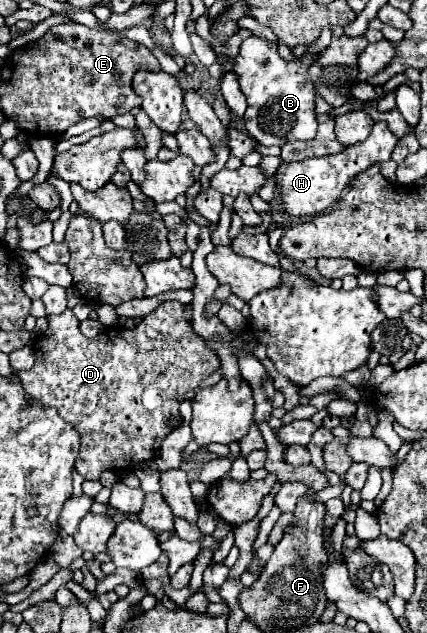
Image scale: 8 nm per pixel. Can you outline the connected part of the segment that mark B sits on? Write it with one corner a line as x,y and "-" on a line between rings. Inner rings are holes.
249,37
241,43
239,55
233,61
231,73
237,75
237,83
241,85
241,91
245,93
247,99
247,111
245,111
245,127
249,135
261,143
261,145
285,145
289,141
309,141
317,133
317,121
315,121
315,89
307,81
307,69
315,63
317,55
307,53
303,57
297,57
293,61
285,61
279,51
277,43
261,39
261,37

